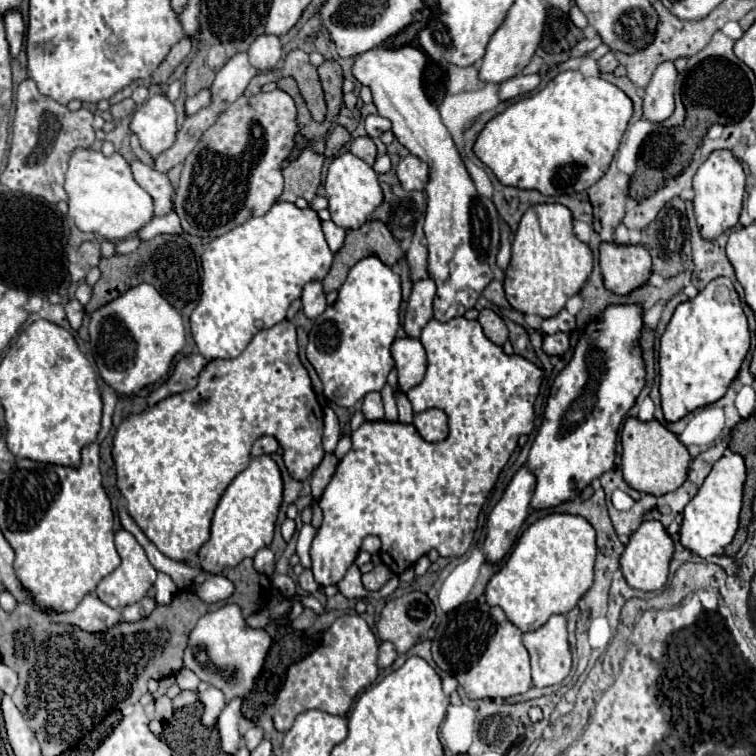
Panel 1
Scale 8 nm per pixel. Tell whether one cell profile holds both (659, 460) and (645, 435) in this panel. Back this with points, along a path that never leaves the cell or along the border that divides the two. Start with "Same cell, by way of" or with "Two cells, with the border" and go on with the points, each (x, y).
Same cell, by way of (649, 450)

